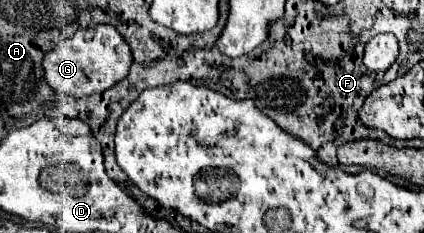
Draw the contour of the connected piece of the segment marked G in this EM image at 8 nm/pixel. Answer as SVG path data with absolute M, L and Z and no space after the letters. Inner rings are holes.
M100 24L92 28L82 28L72 38L60 42L54 50L50 50L44 56L42 66L44 66L46 82L56 92L82 98L96 92L104 92L116 82L124 80L132 66L132 52L114 26Z

